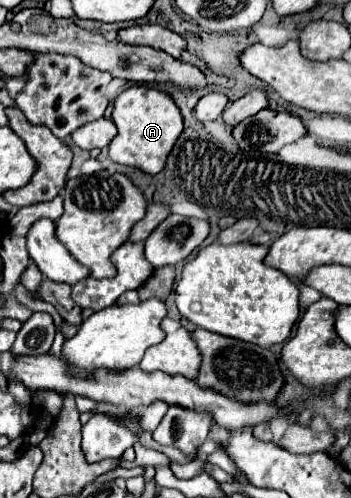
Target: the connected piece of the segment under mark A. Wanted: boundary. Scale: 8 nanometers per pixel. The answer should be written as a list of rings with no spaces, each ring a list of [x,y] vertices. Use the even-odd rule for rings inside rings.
[[[144,85],[128,87],[114,101],[112,121],[118,127],[118,135],[110,143],[110,159],[120,165],[136,167],[144,173],[156,175],[164,169],[178,135],[182,133],[182,115],[176,103],[162,91]]]

